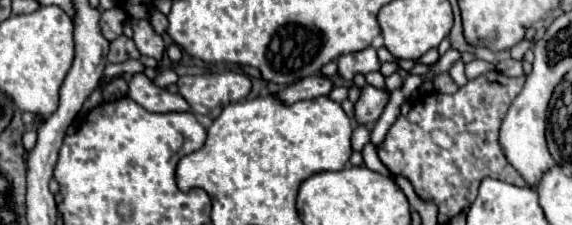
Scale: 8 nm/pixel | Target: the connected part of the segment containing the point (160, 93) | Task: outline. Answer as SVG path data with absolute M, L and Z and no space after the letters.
M134 74L128 82L128 96L134 98L142 108L150 112L174 112L174 110L190 110L188 102L178 96L170 94L164 88L158 88L146 74Z

